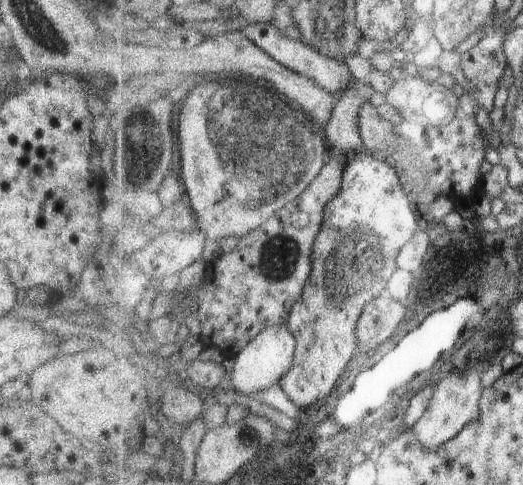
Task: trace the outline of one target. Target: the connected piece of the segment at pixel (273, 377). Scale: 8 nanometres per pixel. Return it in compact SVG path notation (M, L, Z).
M289 324L286 326L270 326L266 328L260 338L250 342L238 356L236 356L235 366L232 374L236 391L244 392L247 396L256 396L262 390L272 388L284 379L284 376L292 370L297 352L297 337L290 330Z

